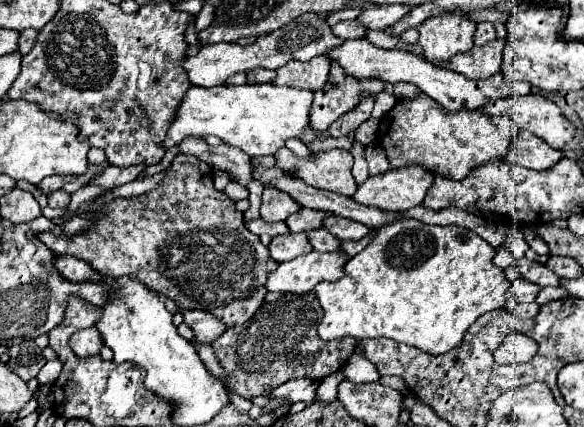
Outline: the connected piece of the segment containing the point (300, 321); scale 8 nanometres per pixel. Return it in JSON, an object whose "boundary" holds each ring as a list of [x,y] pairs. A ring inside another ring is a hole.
{"boundary":[[[315,292],[309,294],[285,294],[275,302],[261,304],[261,310],[249,318],[249,322],[241,326],[227,328],[221,338],[211,342],[215,356],[227,372],[227,386],[243,398],[261,396],[271,392],[279,384],[295,378],[311,378],[323,380],[325,376],[337,372],[345,366],[347,358],[353,354],[357,340],[341,338],[341,340],[321,340],[317,334],[317,326],[321,322],[323,310]],[[297,354],[311,354],[313,362],[307,366],[289,366]]]}

